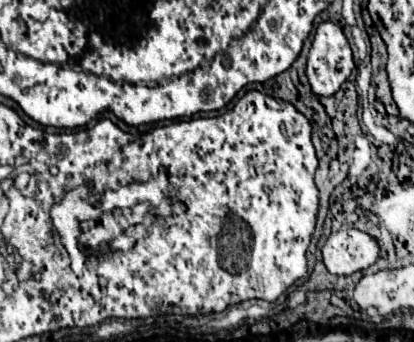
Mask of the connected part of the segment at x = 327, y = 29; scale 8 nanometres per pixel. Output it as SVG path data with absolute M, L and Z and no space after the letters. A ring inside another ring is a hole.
M322 22L316 28L305 70L312 92L317 96L333 96L352 68L352 50L342 28L334 22Z

